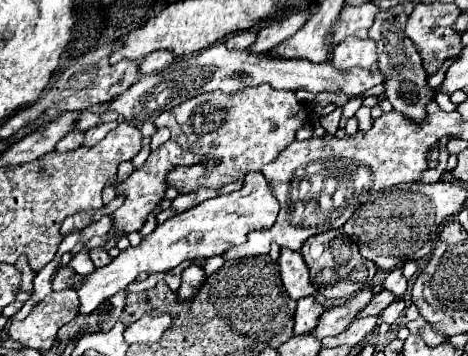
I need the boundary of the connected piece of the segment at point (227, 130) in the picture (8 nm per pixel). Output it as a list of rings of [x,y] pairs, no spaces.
[[[268,85],[246,87],[244,91],[226,95],[222,91],[204,93],[188,99],[156,119],[156,127],[168,127],[172,141],[184,151],[204,155],[208,161],[222,159],[222,163],[206,173],[206,163],[194,167],[176,167],[168,173],[170,187],[178,187],[182,193],[196,191],[198,187],[222,187],[230,181],[244,179],[252,171],[260,171],[266,163],[274,161],[292,141],[296,131],[308,119],[308,111],[298,103],[292,91],[274,91]]]

